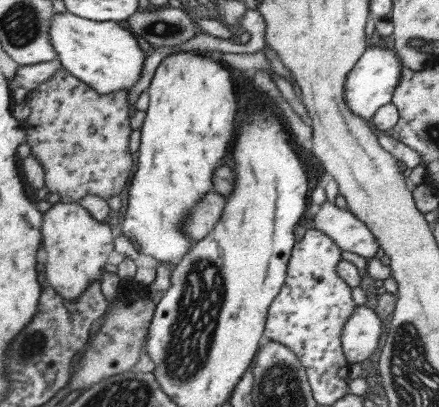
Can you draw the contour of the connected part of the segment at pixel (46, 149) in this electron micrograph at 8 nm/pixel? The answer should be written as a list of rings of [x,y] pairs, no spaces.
[[[57,68],[48,80],[36,86],[35,91],[27,93],[24,103],[29,107],[29,116],[21,125],[25,132],[25,144],[29,146],[29,153],[43,168],[43,184],[47,191],[57,193],[59,202],[77,203],[86,195],[96,195],[108,201],[112,195],[119,195],[121,189],[128,185],[133,157],[127,148],[131,129],[125,90],[101,95],[73,77],[66,69]]]

